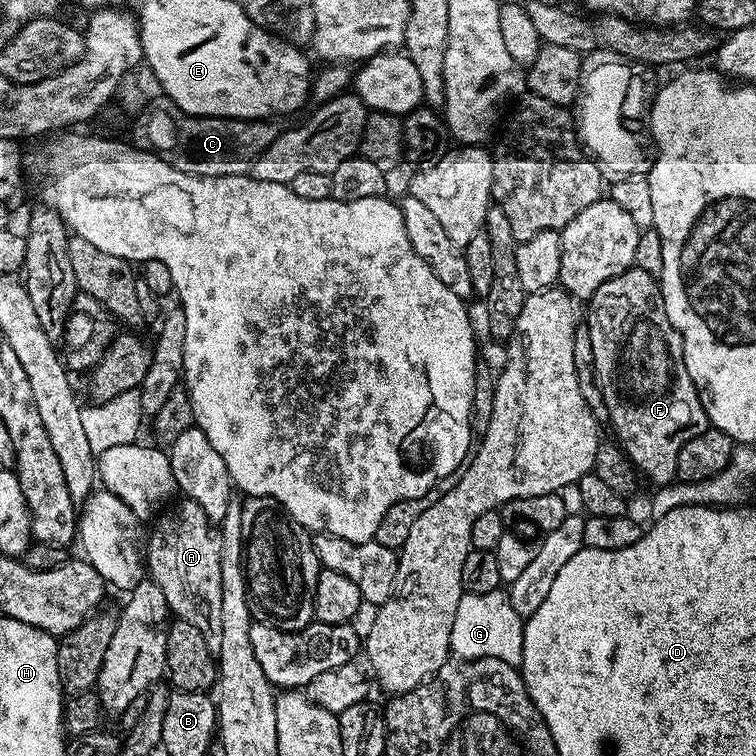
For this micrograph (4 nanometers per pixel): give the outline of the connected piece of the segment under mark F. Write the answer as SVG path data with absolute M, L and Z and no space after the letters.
M628 268L610 278L610 282L602 282L587 308L586 327L594 354L596 378L600 381L602 398L608 411L607 423L612 424L616 431L615 439L643 479L645 476L652 486L671 484L676 480L678 450L682 450L690 438L702 434L702 430L710 425L700 401L700 392L690 378L690 370L686 370L682 338L666 314L659 279L646 274L646 270L641 268Z

